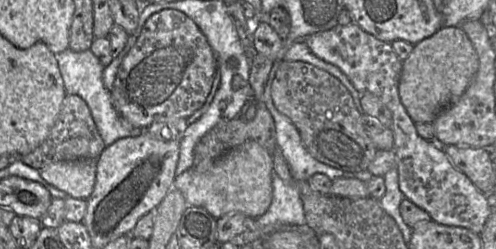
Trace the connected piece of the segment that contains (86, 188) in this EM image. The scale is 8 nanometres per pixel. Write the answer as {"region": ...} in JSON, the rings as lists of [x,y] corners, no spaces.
{"region":[[[97,160],[61,161],[48,164],[41,170],[41,177],[69,197],[87,200],[96,180]]]}

